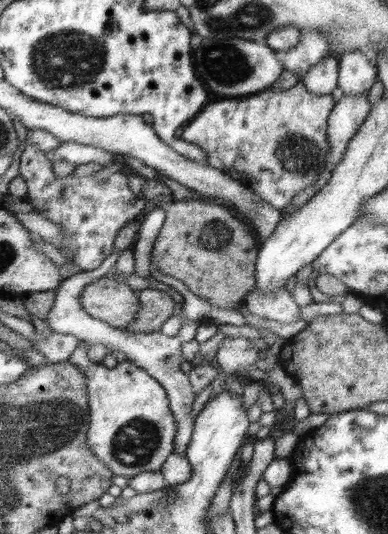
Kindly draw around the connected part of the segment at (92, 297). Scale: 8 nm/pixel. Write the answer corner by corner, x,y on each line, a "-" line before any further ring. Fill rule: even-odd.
100,278
89,283
79,296
81,307
94,319
124,329
140,309
139,297
120,280

